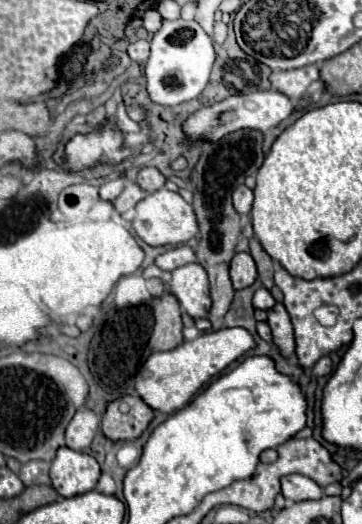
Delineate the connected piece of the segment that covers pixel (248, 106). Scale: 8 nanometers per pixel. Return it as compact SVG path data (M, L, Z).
M254 91L254 93L238 93L234 97L228 97L220 103L214 103L210 107L204 107L196 111L186 123L184 123L184 133L192 139L208 139L208 141L218 141L220 137L234 133L236 129L260 129L268 131L270 127L276 127L280 121L284 121L292 113L292 101L280 93L280 91Z

